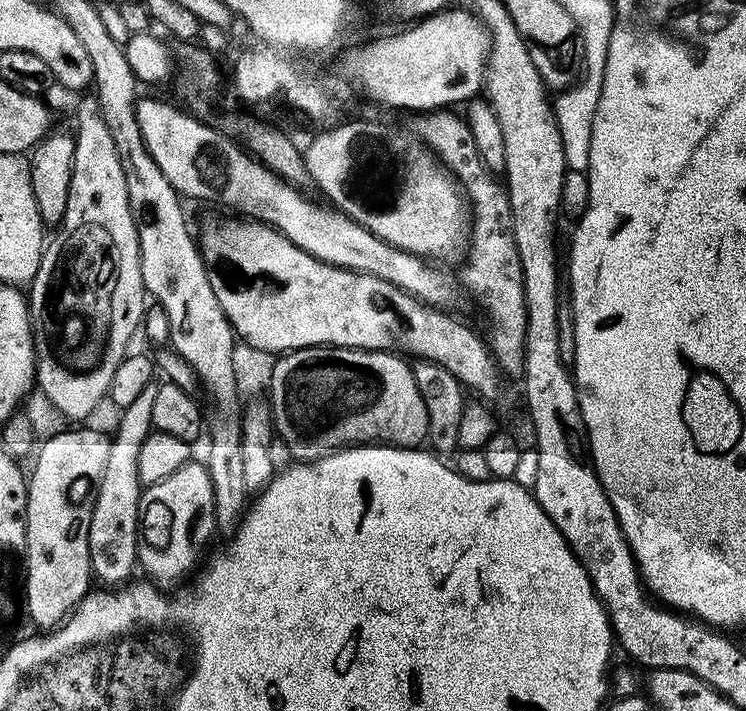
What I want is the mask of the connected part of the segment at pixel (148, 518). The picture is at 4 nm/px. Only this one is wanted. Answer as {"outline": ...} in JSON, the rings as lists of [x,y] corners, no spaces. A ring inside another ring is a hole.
{"outline":[[[196,463],[184,464],[157,484],[147,485],[140,497],[136,559],[139,567],[144,567],[153,581],[176,580],[192,567],[195,569],[200,547],[217,531],[211,479],[205,465]]]}

